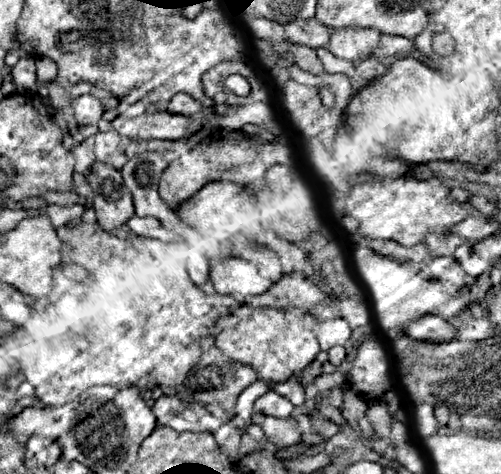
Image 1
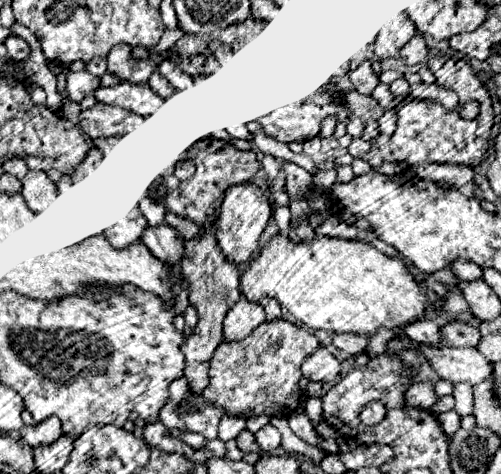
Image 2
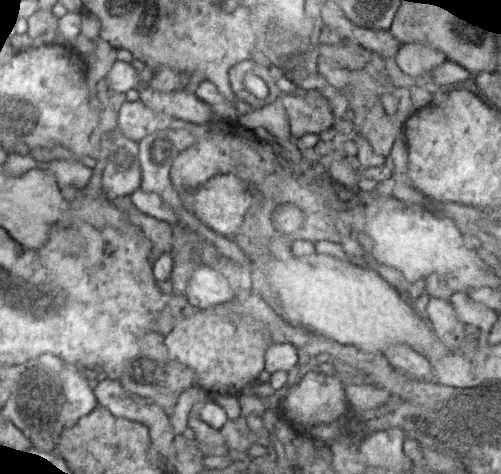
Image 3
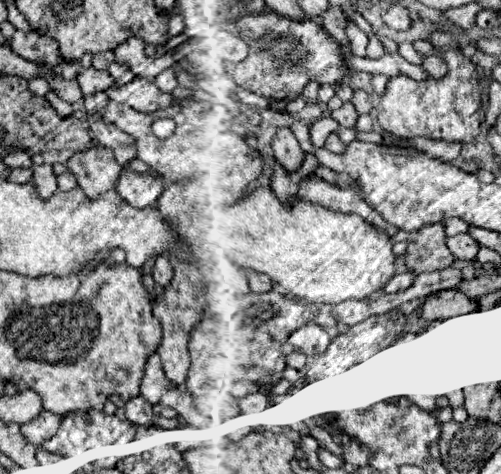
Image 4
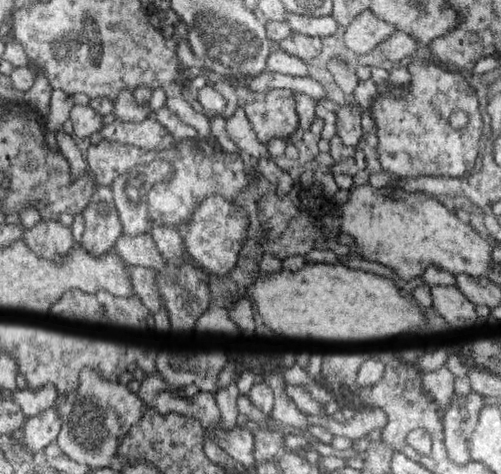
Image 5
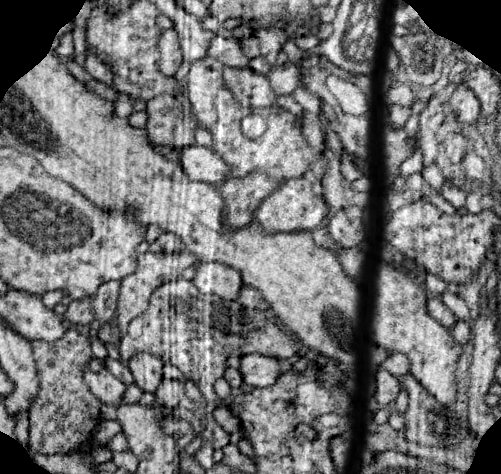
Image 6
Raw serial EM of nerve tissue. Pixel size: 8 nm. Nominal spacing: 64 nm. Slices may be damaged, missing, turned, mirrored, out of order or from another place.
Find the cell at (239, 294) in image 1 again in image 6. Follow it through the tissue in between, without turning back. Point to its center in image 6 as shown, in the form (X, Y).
(214, 277)

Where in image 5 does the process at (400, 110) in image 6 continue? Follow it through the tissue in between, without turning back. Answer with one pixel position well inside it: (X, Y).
(347, 80)

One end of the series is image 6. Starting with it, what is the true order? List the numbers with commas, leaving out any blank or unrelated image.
6, 4, 2, 5, 3, 1

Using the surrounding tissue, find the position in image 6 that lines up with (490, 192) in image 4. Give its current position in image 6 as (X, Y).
(448, 346)

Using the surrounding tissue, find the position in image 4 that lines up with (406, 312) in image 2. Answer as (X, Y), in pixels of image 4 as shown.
(390, 274)

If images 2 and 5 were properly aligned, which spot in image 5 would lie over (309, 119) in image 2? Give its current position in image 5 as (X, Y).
(287, 112)

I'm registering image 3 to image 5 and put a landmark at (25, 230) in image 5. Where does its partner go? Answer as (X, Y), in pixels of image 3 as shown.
(45, 162)

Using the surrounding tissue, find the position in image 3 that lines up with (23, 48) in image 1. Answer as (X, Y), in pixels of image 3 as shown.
(73, 1)

